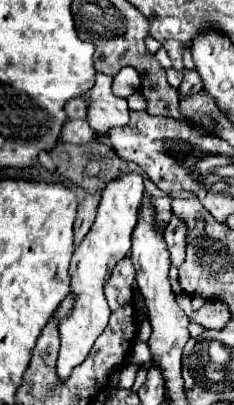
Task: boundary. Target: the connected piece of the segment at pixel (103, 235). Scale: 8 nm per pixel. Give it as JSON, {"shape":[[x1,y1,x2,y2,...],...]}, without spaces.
{"shape":[[125,174,123,178,109,182,101,192,95,224,91,226,81,246,75,248,73,252,69,274,71,274,71,296,75,302,69,316,59,320,57,326,61,338,61,350,57,358,59,380,67,380,73,368,79,366,89,356,91,346,109,324,109,306,103,288,111,278,115,264,129,256,131,234,137,226,137,210,141,206,141,200,143,200,143,178,139,174]]}

